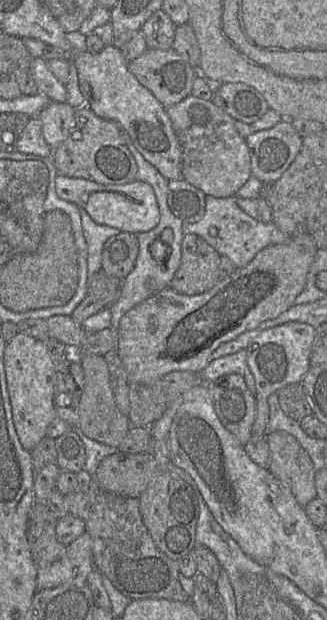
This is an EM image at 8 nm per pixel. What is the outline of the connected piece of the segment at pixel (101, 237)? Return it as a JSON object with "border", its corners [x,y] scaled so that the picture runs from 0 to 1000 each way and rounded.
{"border":[[[242,335],[242,339],[266,392],[266,444],[275,448],[309,434],[309,408],[318,392],[330,384],[358,379],[367,371],[330,363],[297,361],[254,335]]]}

